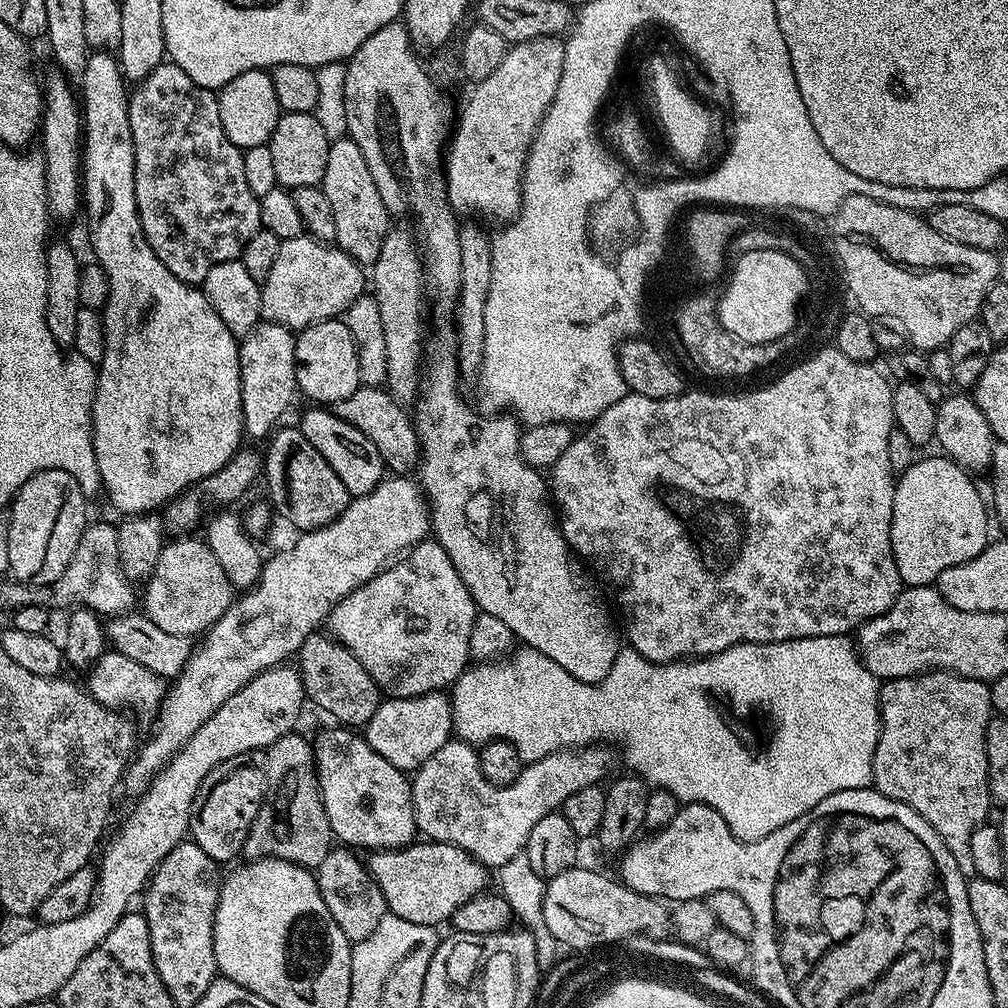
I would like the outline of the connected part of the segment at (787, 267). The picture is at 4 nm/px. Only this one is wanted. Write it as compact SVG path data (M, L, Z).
M755 250L735 257L732 277L720 296L714 314L735 340L747 344L766 344L780 340L796 325L796 311L802 308L806 287L804 270L794 258L778 250Z

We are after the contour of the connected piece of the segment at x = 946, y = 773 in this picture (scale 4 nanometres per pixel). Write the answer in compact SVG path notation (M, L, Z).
M939 670L922 672L919 676L903 676L897 680L886 680L880 686L880 737L874 750L872 784L876 791L882 793L886 798L894 798L898 802L910 806L918 814L922 814L922 818L926 818L926 822L930 822L930 826L934 826L938 838L942 838L942 842L946 842L946 850L950 850L950 854L954 854L954 862L958 862L958 870L962 870L962 874L966 878L976 876L974 861L970 854L970 837L974 835L974 830L978 830L980 824L985 823L989 819L988 808L990 809L990 801L988 799L988 775L986 774L986 726L993 715L988 684L985 681L975 680L974 678L955 676L953 672L942 672Z

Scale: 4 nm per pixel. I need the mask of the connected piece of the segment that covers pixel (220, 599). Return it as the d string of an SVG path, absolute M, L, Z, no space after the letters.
M172 539L165 543L156 569L148 577L144 592L142 590L142 612L150 618L150 622L154 622L154 626L166 630L166 634L196 638L222 618L232 604L234 589L226 578L226 570L222 570L207 542L203 539Z

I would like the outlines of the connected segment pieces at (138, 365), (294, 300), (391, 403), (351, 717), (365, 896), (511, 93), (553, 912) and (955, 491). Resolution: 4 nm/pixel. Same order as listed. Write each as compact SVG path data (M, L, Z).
M96 50L89 55L86 70L78 82L78 92L82 97L82 212L88 215L88 240L92 243L92 252L95 263L102 266L108 279L108 300L102 309L104 322L104 337L106 348L98 365L94 381L96 393L90 397L92 405L92 445L98 462L98 474L102 485L103 495L124 516L143 516L163 509L175 500L181 493L187 493L193 486L199 485L206 478L210 478L218 470L222 470L237 451L242 448L245 439L244 419L242 418L242 378L240 377L240 346L238 338L222 318L210 306L203 291L199 287L182 282L158 262L158 254L150 250L144 237L138 206L136 205L136 191L134 190L134 146L130 134L130 118L128 117L129 89L120 71L117 57L108 50Z
M307 234L298 238L281 240L278 254L270 275L260 285L260 315L267 323L281 324L293 330L308 328L323 320L335 320L343 317L348 307L357 298L365 295L366 272L354 258L350 258L341 248L329 246L325 241L316 240Z
M361 386L344 398L342 402L333 405L332 411L344 422L350 422L354 430L362 430L370 442L374 442L378 454L382 454L385 469L392 474L415 473L420 463L420 439L411 415L408 416L403 407L383 387L366 388Z
M317 630L302 642L298 653L298 671L304 683L304 694L328 716L333 716L335 723L352 730L363 729L374 718L382 699L380 687L366 674L366 666L354 658L354 654L335 636L324 630Z
M348 846L333 847L314 872L322 902L326 902L326 910L330 910L334 922L342 926L342 934L346 934L346 938L353 942L370 938L370 934L374 934L374 929L378 927L378 922L382 922L388 912L388 903L384 901L382 890L372 883L365 861L359 860L355 854L357 855Z
M539 36L521 44L513 44L505 51L498 70L473 87L476 89L469 94L464 109L461 112L459 109L458 123L446 152L446 187L453 212L461 217L472 216L477 212L492 220L508 222L520 211L520 189L524 164L528 161L528 147L532 145L542 118L554 102L554 94L558 94L558 82L562 82L564 46L565 41L560 36Z
M573 866L562 870L545 886L542 913L547 929L574 950L603 949L603 944L631 941L641 934L653 940L667 940L670 936L670 908L663 899L643 896L627 888L619 879L611 880L592 868Z
M935 454L936 456L928 456L923 458L917 458L912 461L912 465L905 470L905 472L899 473L896 480L896 489L894 490L894 506L892 507L892 517L890 518L890 546L892 547L892 553L894 554L894 562L898 566L898 574L900 575L901 585L917 588L923 584L932 586L935 585L936 580L942 574L942 570L950 570L950 566L958 566L962 562L970 562L978 554L982 554L982 550L990 542L990 536L988 536L988 516L990 518L990 508L984 500L980 497L980 492L976 489L976 484L971 475L965 472L963 468L959 468L954 461L949 460L947 456L943 454Z

